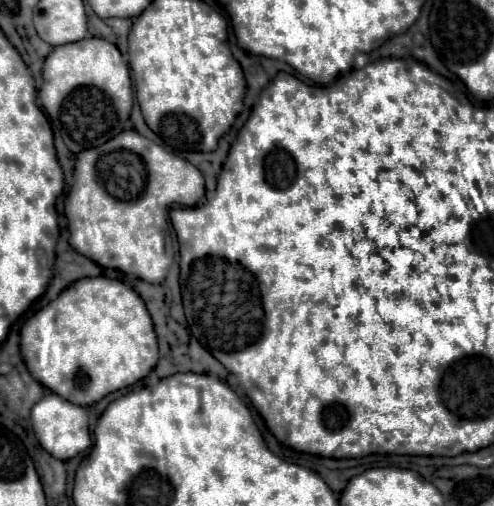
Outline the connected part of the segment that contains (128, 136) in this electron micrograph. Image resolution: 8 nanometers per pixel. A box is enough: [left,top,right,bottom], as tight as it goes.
[66,131,204,283]

